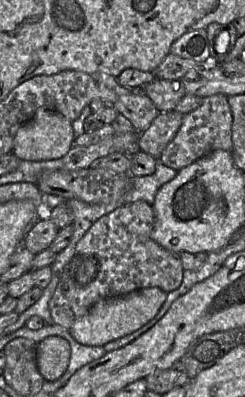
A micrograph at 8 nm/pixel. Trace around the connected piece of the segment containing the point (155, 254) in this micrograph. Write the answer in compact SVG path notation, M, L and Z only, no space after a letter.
M135 201L116 208L99 218L78 241L73 256L64 266L56 289L49 301L49 311L55 324L66 330L100 300L128 294L144 288L160 288L166 293L176 290L182 283L184 269L178 255L151 239L154 211L146 201Z

